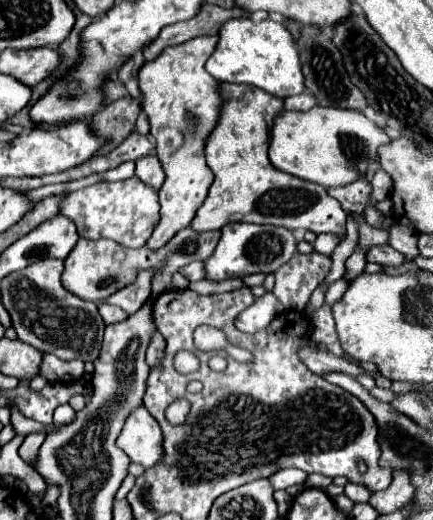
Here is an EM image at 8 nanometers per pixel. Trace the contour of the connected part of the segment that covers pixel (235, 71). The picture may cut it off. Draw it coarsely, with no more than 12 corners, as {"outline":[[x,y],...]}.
{"outline":[[233,18],[205,68],[219,82],[297,96],[305,78],[279,22]]}

